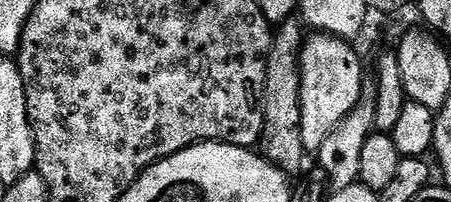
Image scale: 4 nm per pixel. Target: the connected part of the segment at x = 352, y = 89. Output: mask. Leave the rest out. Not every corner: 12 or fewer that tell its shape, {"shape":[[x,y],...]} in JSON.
{"shape":[[314,34],[300,58],[300,130],[317,154],[362,96],[355,45]]}

